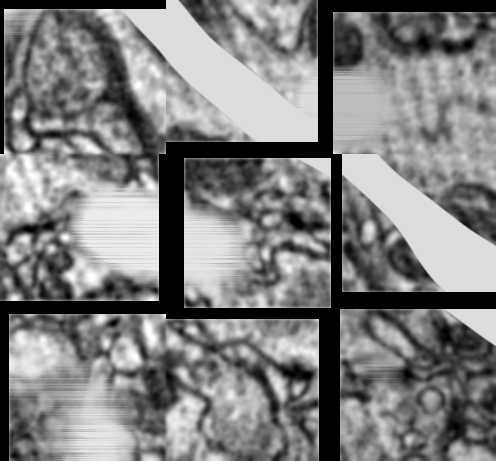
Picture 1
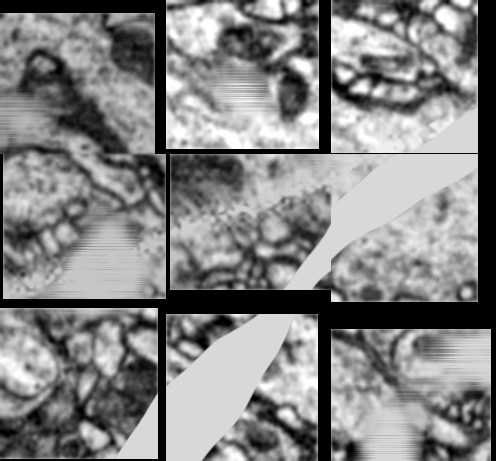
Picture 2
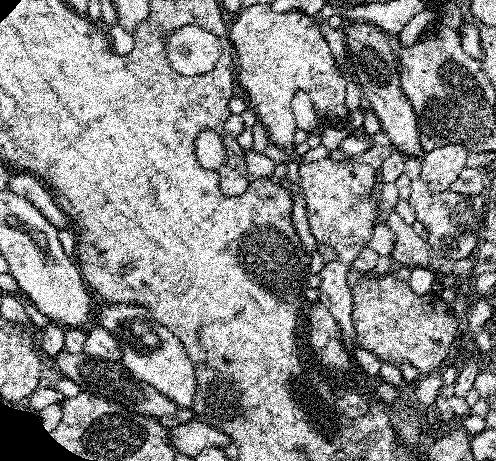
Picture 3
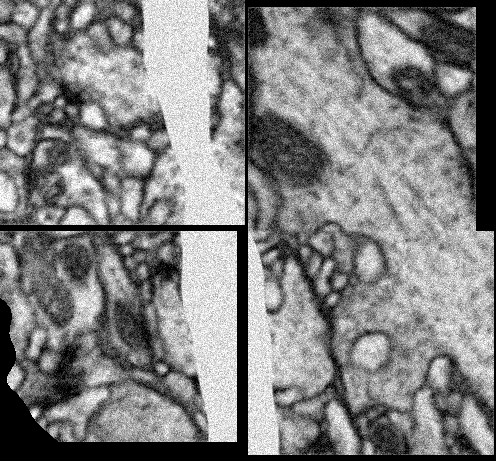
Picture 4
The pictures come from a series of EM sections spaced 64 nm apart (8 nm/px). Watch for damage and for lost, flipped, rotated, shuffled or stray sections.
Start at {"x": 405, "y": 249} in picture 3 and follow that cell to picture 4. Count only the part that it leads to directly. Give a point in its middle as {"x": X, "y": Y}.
{"x": 98, "y": 145}

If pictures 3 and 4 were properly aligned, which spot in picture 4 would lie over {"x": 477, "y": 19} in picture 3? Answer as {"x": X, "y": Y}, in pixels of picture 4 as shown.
{"x": 21, "y": 364}

